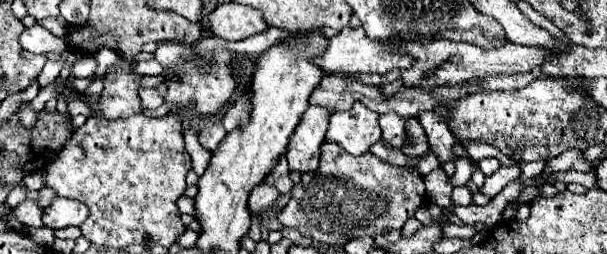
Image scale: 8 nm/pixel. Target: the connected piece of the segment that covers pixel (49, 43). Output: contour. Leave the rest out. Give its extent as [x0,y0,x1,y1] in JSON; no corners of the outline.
[19,23,67,53]

